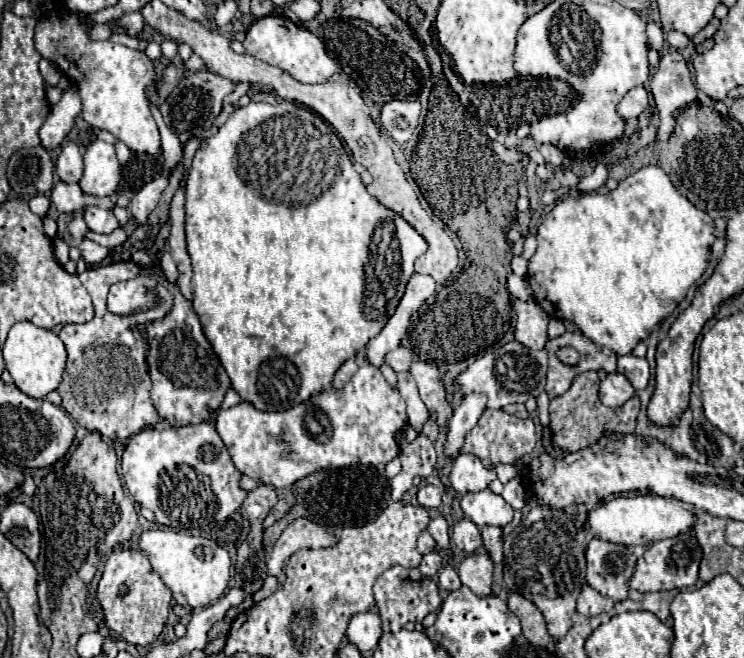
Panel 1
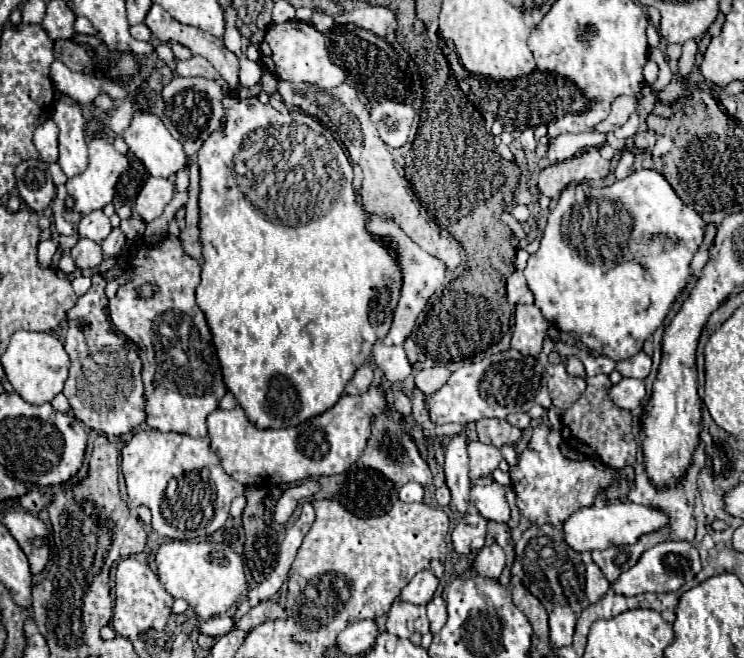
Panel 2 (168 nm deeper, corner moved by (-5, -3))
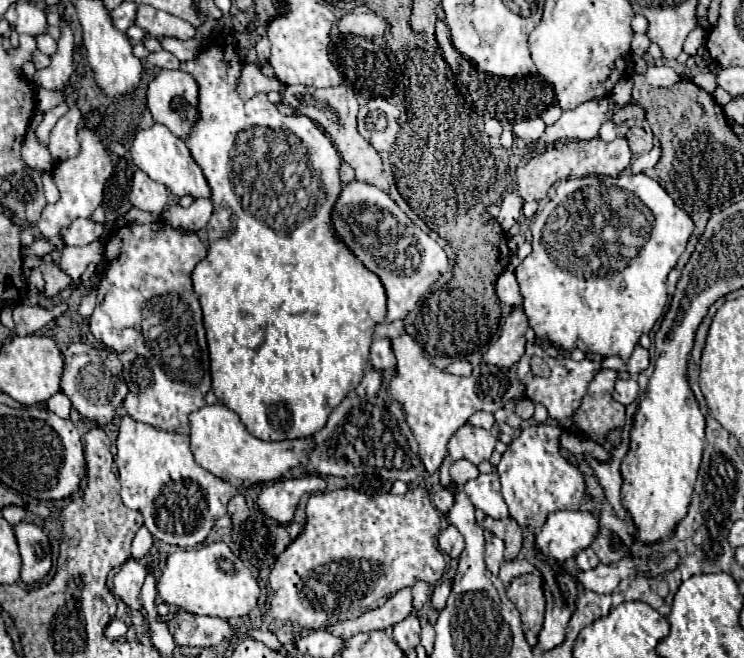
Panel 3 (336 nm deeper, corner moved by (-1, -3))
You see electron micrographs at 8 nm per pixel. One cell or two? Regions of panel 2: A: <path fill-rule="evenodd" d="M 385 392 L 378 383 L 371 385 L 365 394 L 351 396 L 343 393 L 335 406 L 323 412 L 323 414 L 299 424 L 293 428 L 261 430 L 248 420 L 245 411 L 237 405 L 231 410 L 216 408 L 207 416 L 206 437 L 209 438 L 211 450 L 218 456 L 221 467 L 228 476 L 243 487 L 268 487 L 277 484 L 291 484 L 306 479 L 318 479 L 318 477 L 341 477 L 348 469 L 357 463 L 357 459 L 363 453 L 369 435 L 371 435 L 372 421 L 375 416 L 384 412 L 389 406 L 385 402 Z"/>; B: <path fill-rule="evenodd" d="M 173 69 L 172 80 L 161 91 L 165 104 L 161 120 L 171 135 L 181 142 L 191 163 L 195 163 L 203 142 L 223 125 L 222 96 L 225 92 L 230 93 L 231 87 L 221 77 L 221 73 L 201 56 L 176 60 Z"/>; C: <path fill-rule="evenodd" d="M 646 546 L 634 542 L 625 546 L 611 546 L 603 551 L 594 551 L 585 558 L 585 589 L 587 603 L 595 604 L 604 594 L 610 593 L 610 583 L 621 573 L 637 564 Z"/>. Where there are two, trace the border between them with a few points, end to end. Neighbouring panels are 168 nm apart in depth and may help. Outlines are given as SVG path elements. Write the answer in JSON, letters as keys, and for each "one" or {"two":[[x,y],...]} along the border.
{"A":"one","B":{"two":[[174,75],[207,77],[213,79],[225,91]]},"C":{"two":[[588,557],[592,559],[610,582]]}}

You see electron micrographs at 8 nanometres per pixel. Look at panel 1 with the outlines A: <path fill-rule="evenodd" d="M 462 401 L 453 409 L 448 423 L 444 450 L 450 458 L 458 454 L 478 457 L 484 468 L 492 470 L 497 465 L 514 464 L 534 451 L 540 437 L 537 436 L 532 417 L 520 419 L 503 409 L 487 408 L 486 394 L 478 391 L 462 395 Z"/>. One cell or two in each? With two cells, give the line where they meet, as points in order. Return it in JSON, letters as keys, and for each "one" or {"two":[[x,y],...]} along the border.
{"A":{"two":[[487,408],[465,435],[460,446],[460,453]]}}

